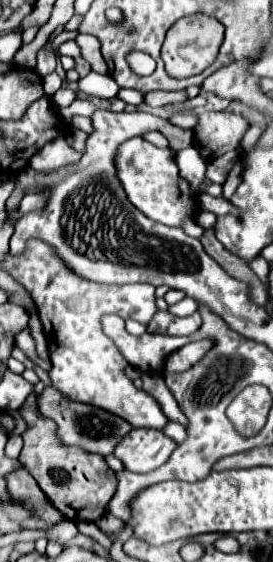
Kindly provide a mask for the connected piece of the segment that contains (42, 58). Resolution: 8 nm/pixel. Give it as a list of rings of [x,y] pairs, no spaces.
[[[53,38],[51,44],[47,44],[45,48],[41,48],[41,52],[39,52],[39,56],[37,56],[37,68],[35,68],[37,74],[47,76],[47,74],[51,74],[51,72],[55,70],[55,56],[53,56],[53,50],[57,50],[59,44],[61,44],[61,40],[59,40],[59,38]]]

